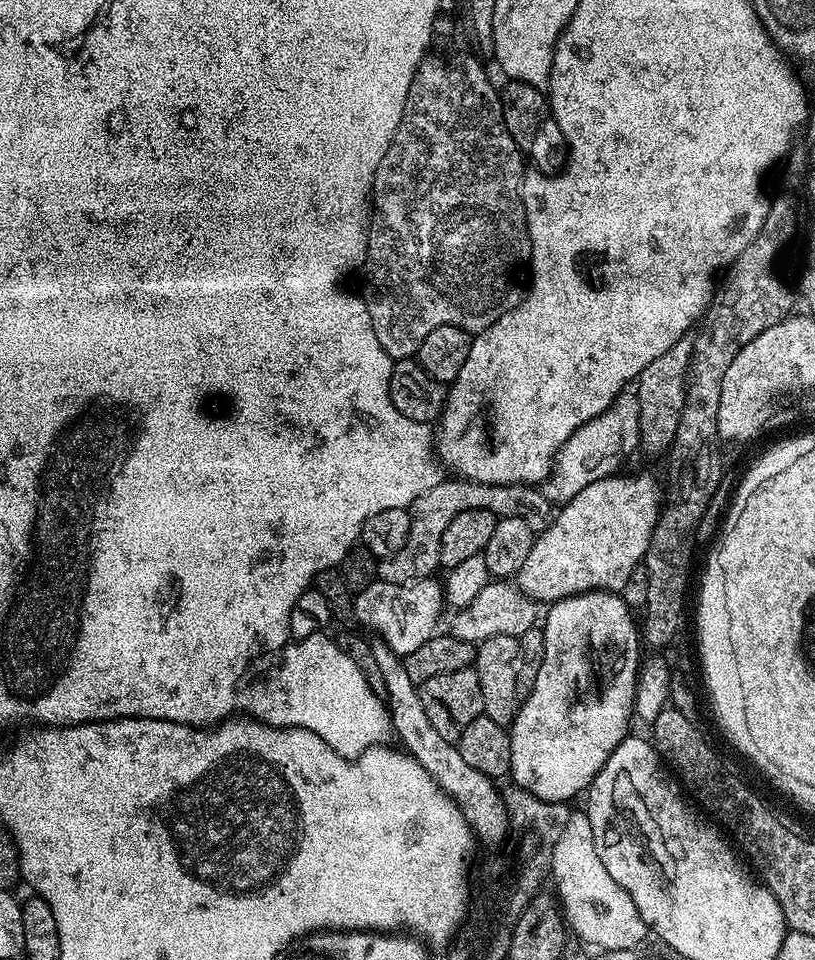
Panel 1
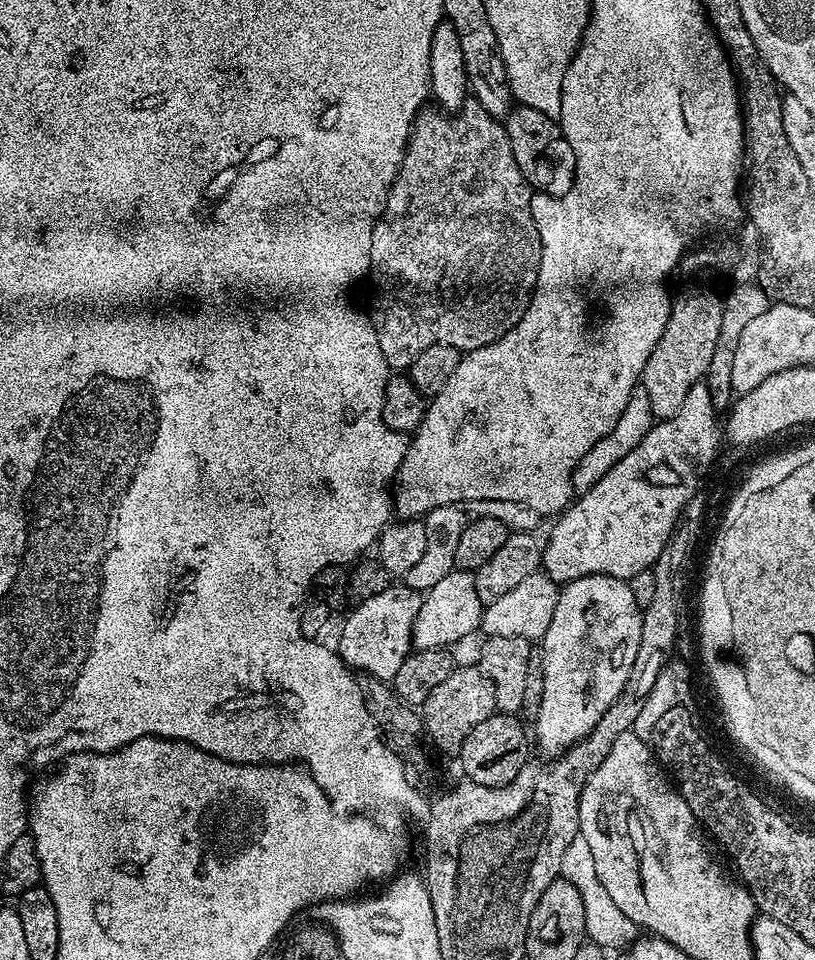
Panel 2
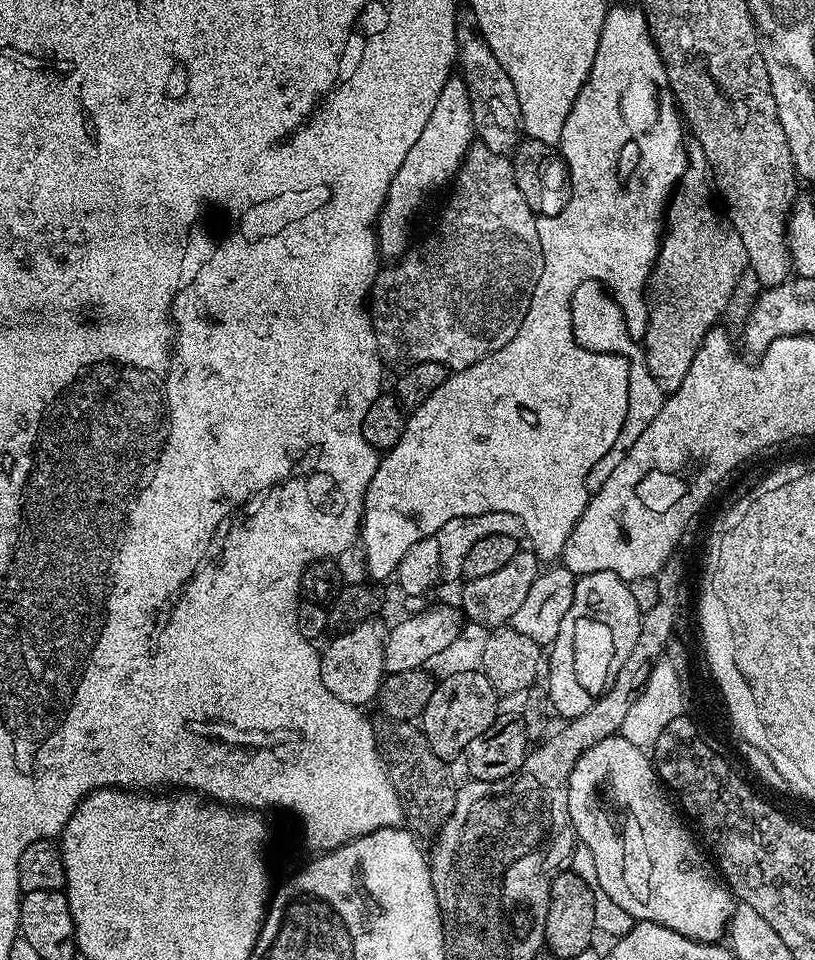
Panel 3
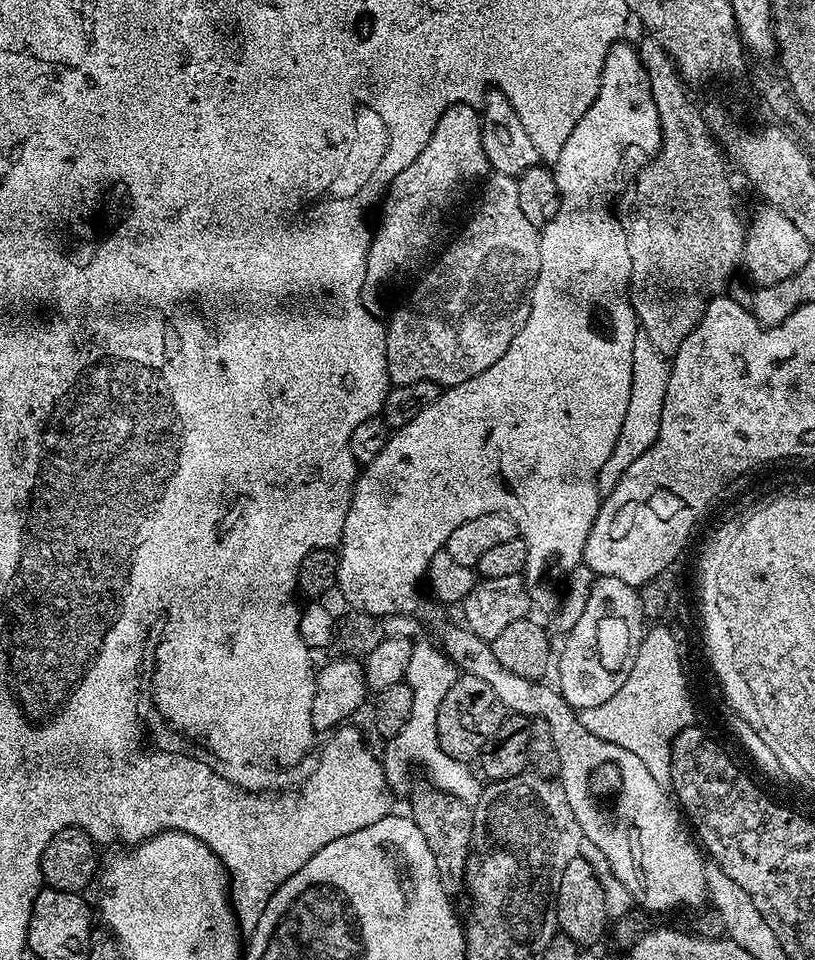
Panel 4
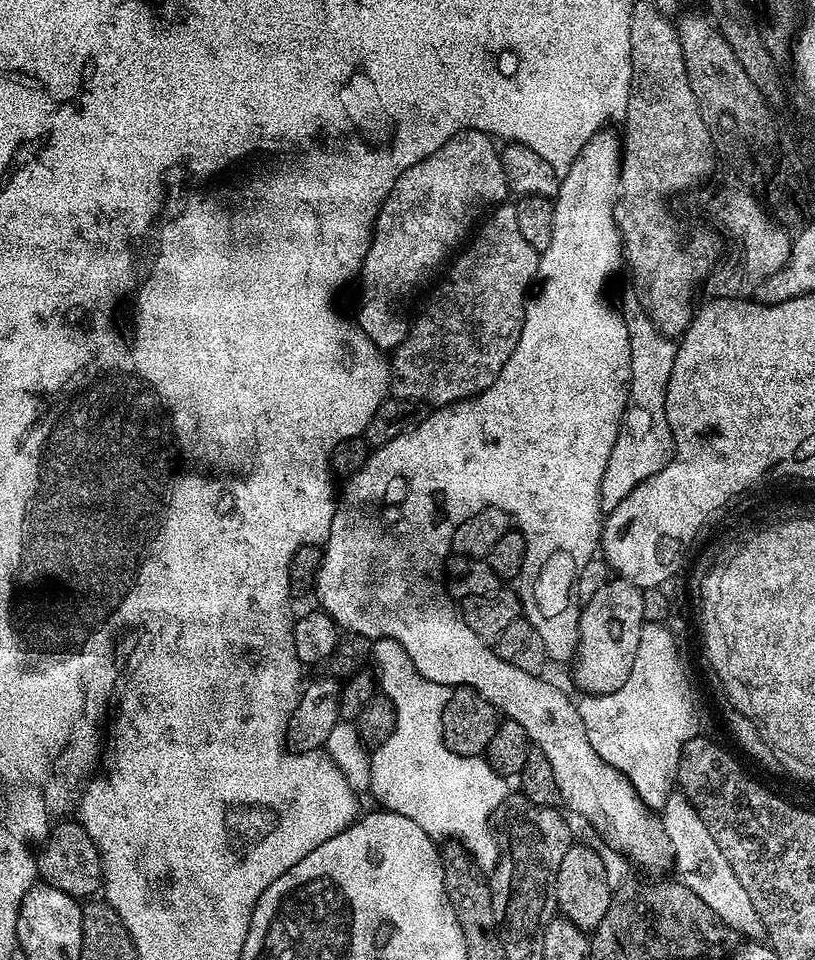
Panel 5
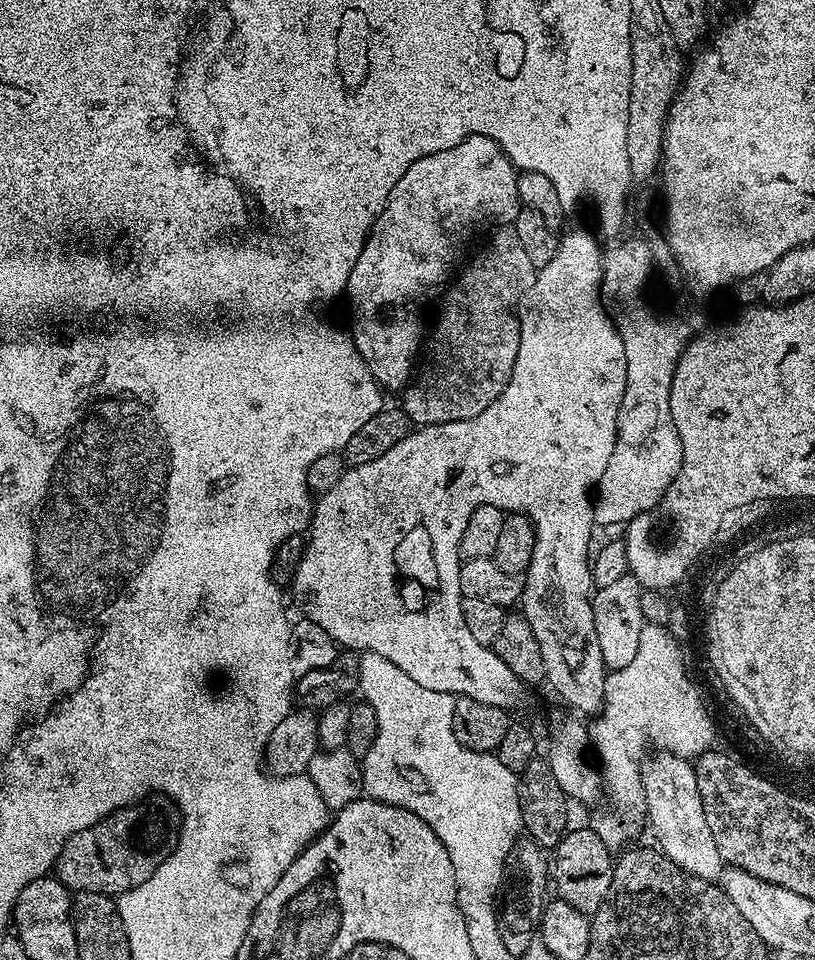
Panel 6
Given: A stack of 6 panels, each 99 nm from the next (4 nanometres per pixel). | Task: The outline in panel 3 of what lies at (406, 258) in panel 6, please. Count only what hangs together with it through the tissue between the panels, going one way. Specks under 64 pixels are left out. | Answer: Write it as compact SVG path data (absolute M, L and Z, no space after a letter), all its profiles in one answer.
M445 79L438 89L438 102L434 102L434 111L426 121L426 127L418 137L418 142L406 154L394 182L384 199L379 217L374 225L376 247L379 255L399 258L404 255L408 244L408 223L416 216L416 211L424 204L424 199L431 192L439 190L443 184L451 185L456 178L456 171L464 161L464 155L474 143L476 136L474 116L471 113L471 100L463 79Z

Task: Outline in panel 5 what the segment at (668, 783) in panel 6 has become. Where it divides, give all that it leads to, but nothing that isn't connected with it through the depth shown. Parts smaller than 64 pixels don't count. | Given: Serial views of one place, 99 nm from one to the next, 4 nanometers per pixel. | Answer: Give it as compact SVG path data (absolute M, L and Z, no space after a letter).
M673 791L664 803L662 823L672 848L675 875L680 883L694 890L694 894L698 894L698 898L702 898L702 902L706 902L706 906L710 906L710 910L714 910L714 914L718 914L718 918L722 918L722 922L726 922L741 937L748 936L744 938L759 941L766 929L756 914L750 894L746 894L746 886L738 882L738 874L734 874L730 862L726 862L726 854L722 854L722 850L718 850L718 842L714 842L714 834L706 830L706 822L702 822L695 806L683 791Z

